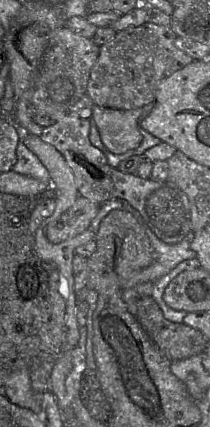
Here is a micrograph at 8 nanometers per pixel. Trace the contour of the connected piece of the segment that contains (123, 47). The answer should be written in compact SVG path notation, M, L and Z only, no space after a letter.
M149 22L116 32L111 40L99 48L98 58L90 72L86 95L94 105L103 108L131 110L153 104L158 84L194 60L175 46L175 38L170 26Z

